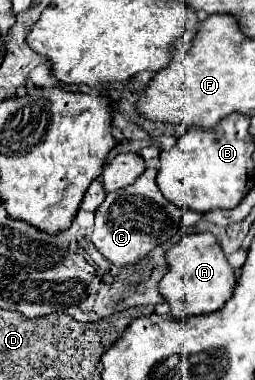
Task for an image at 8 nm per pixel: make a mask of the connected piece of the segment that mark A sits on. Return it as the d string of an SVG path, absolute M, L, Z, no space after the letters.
M210 232L204 234L186 234L176 246L166 252L168 274L160 280L160 294L172 308L172 316L176 320L184 320L190 316L202 316L220 310L234 292L236 272L228 264L220 244Z

